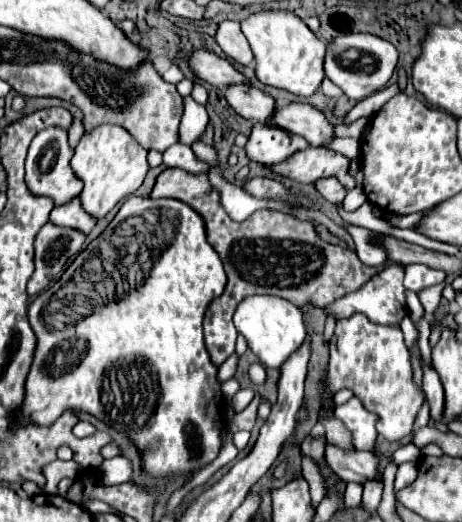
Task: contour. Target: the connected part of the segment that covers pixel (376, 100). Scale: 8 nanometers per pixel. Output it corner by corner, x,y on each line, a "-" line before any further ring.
394,83
394,85
390,85
390,87
386,87
386,89
370,95
370,97
358,101
358,105
346,115
346,121
344,123
352,123
354,119
358,119
362,115
372,115
374,111
378,111
386,101
390,101
398,93
400,93
400,87
398,87
398,83

